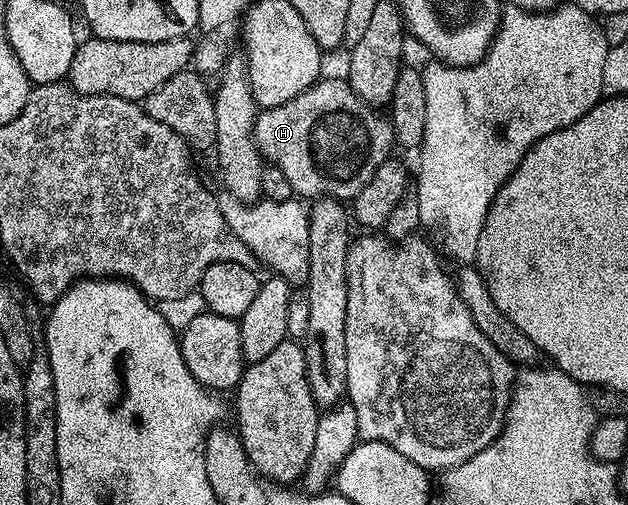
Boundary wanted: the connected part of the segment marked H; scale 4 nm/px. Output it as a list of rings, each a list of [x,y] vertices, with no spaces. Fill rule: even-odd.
[[[324,76],[322,79],[309,86],[301,95],[289,99],[289,103],[281,103],[277,107],[259,109],[255,115],[255,146],[259,148],[259,155],[264,162],[281,167],[282,173],[289,178],[289,187],[292,194],[300,198],[322,199],[323,187],[331,189],[329,183],[319,181],[315,169],[311,167],[309,161],[309,149],[307,149],[307,139],[315,135],[319,129],[323,129],[329,123],[329,111],[331,109],[351,109],[353,113],[361,115],[371,123],[373,135],[371,137],[371,155],[375,153],[377,167],[385,163],[392,156],[391,147],[396,144],[394,131],[390,120],[386,116],[380,117],[372,106],[366,103],[351,90],[351,86],[346,80],[335,77]]]

